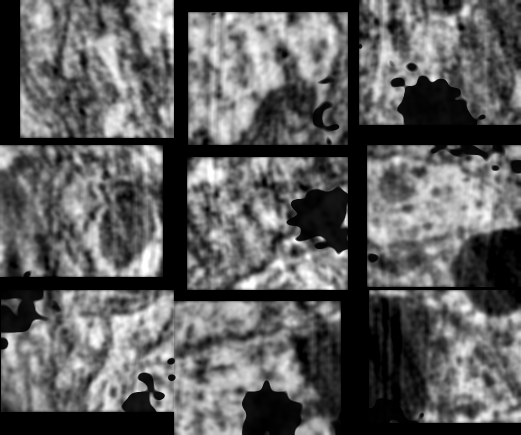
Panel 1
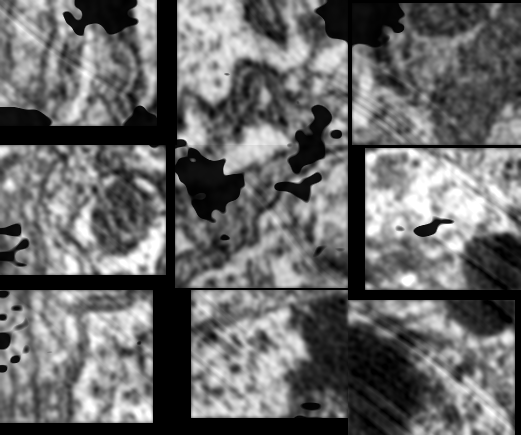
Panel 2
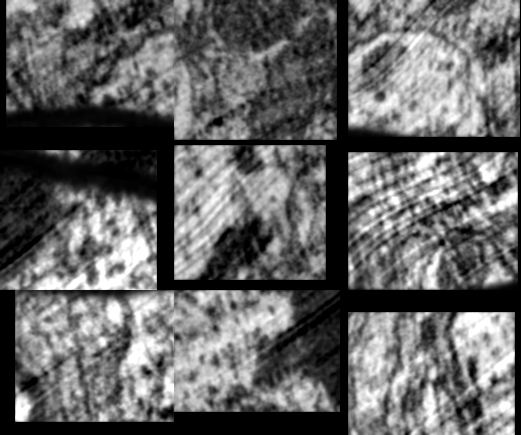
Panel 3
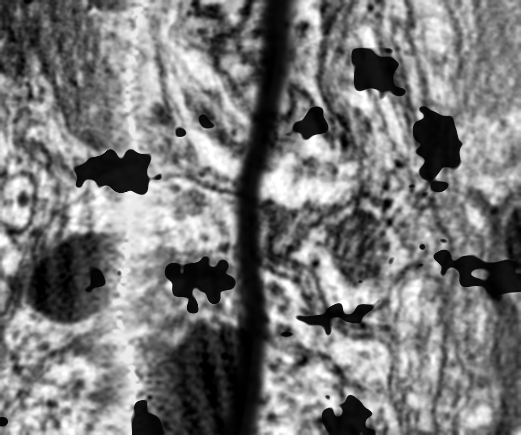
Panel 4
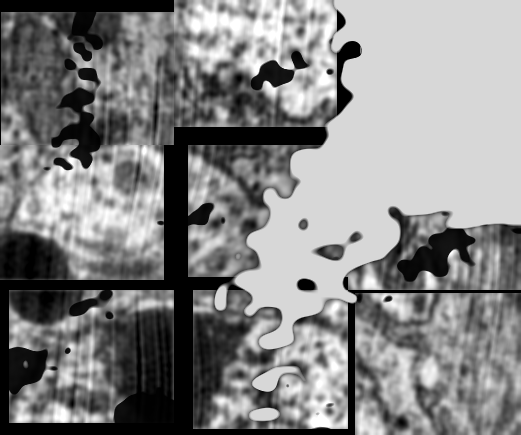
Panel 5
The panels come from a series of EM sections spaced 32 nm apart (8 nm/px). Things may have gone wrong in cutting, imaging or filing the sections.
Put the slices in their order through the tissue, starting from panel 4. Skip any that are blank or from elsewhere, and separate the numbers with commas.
4, 2, 3, 1, 5

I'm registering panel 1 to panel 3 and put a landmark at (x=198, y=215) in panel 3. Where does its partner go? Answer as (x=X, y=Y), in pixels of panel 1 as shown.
(x=241, y=75)

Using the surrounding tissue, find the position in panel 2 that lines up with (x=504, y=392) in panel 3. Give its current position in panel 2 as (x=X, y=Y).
(x=181, y=46)

